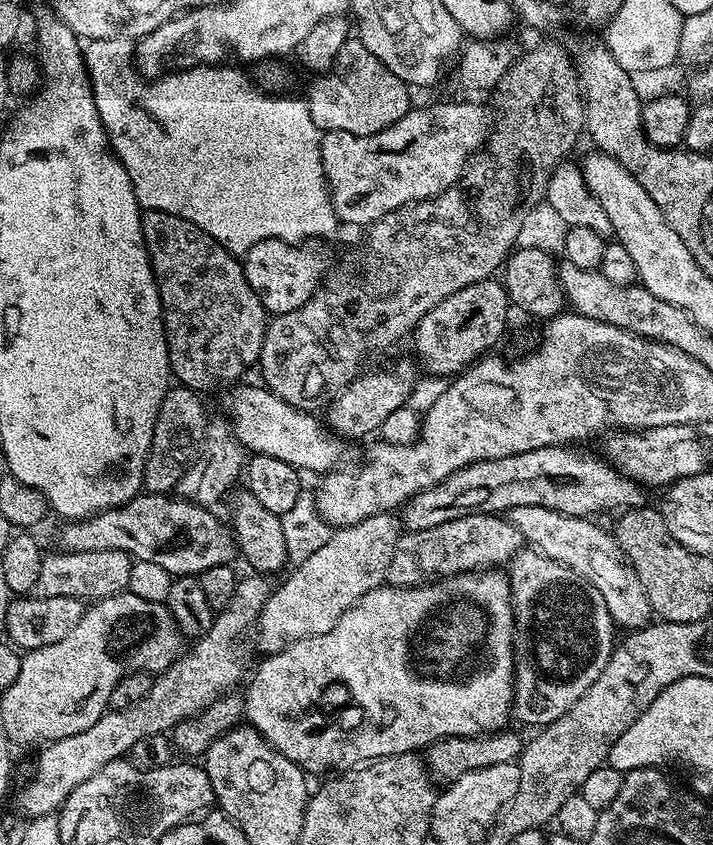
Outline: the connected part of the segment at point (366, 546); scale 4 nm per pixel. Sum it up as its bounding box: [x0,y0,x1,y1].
[254,512,402,653]

